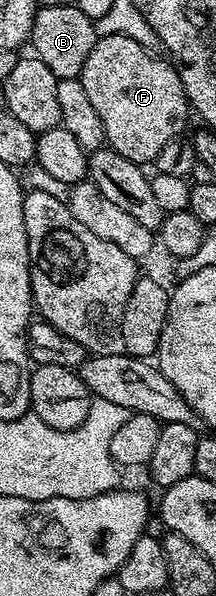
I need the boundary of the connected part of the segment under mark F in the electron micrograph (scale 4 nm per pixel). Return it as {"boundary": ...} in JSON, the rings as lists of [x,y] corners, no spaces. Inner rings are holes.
{"boundary":[[[104,35],[88,53],[80,76],[88,101],[103,122],[109,150],[139,165],[153,164],[160,149],[185,132],[186,118],[192,115],[177,67],[158,58],[162,57],[145,51],[132,37]]]}

